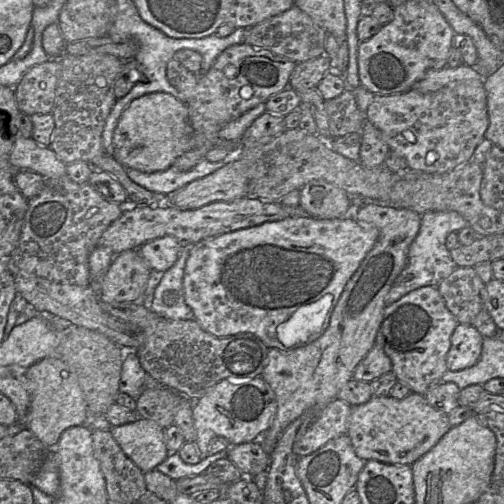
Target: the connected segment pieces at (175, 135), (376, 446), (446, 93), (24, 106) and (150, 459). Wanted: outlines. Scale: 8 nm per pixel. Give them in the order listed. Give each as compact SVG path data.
M150 93L134 100L122 113L113 135L113 157L126 169L144 173L164 171L190 149L192 136L187 106L171 94Z
M413 392L402 399L374 395L368 402L352 406L347 434L356 455L364 461L412 465L451 427L448 414L431 406L424 395Z
M484 79L453 82L435 92L420 93L410 89L403 93L376 95L369 105L364 124L370 122L382 133L390 150L405 158L408 168L425 173L444 173L472 159L489 126Z
M58 59L31 68L14 88L19 110L28 116L51 114L60 73Z
M138 420L111 428L123 452L145 473L156 468L169 455L164 428L152 420Z

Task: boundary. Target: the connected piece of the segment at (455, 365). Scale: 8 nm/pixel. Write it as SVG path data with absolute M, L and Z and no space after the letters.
M458 323L451 336L447 367L458 371L475 365L481 355L483 336L472 324Z

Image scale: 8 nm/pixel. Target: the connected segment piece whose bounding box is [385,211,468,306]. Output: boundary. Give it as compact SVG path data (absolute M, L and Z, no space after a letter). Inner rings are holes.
M428 211L422 215L419 232L408 250L405 268L395 279L387 297L386 306L399 300L409 292L423 286L438 286L458 265L446 247L446 238L453 231L460 231L468 226L459 213L455 211Z

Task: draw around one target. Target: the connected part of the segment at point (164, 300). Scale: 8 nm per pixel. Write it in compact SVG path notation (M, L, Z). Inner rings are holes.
M184 245L178 260L163 273L155 288L149 308L156 314L173 320L191 320L194 314L184 299L183 278L192 245Z

